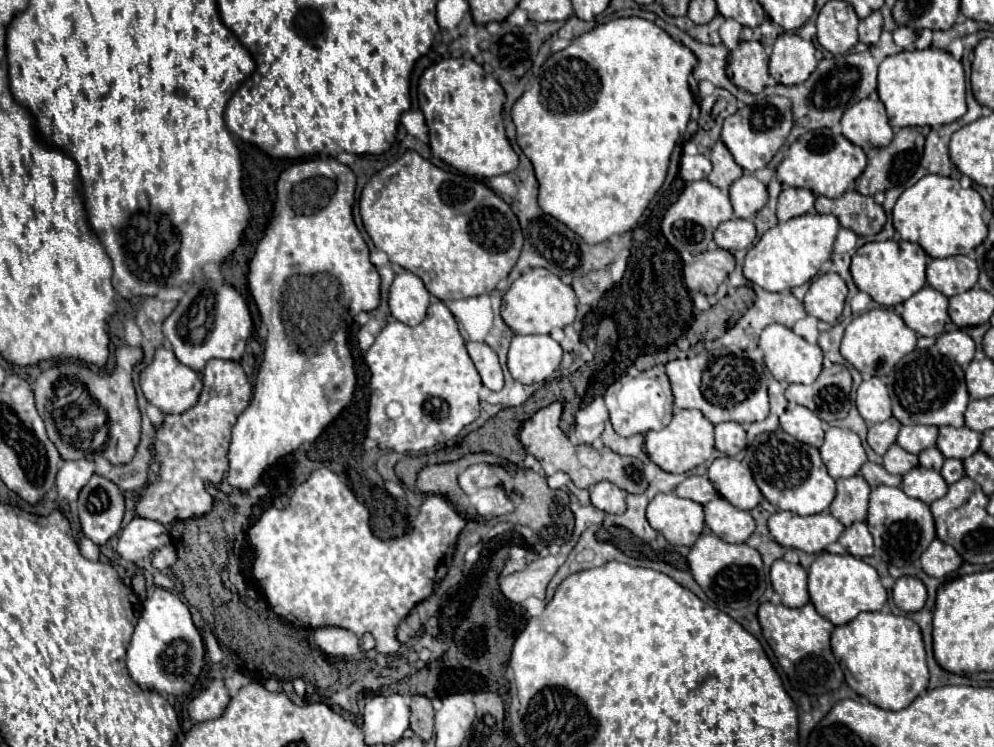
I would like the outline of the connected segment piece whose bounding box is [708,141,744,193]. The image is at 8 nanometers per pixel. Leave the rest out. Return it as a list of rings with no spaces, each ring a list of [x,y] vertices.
[[[718,141],[714,147],[712,147],[712,153],[710,153],[710,161],[714,165],[712,173],[708,175],[708,181],[712,185],[716,185],[720,191],[728,191],[728,187],[738,179],[742,177],[742,167],[734,161],[734,157],[730,155],[730,151],[726,149],[726,145],[722,141]]]

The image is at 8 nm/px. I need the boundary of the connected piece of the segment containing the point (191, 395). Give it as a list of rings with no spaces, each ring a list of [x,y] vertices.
[[[158,347],[152,363],[140,371],[140,387],[142,387],[144,397],[150,403],[154,403],[162,413],[184,413],[186,409],[190,409],[196,403],[196,399],[202,391],[202,375],[198,371],[182,365],[170,349]]]

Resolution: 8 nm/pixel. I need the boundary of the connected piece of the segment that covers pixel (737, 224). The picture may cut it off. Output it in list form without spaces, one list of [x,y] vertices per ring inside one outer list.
[[[730,219],[718,225],[714,231],[714,241],[718,247],[734,253],[738,249],[746,249],[752,245],[756,237],[756,227],[748,219]]]

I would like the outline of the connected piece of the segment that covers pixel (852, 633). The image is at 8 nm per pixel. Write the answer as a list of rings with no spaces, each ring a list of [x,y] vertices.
[[[866,611],[850,623],[834,627],[830,641],[848,687],[866,697],[876,707],[900,711],[908,707],[928,685],[928,665],[922,633],[920,627],[908,617]]]

